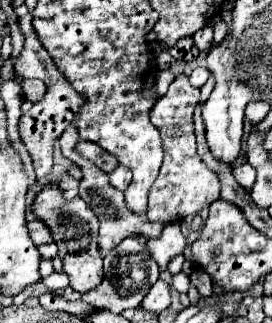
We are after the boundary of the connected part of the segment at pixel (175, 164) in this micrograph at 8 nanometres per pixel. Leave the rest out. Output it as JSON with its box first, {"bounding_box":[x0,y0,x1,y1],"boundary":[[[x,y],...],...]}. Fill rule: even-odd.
{"bounding_box":[147,75,221,223],"boundary":[[[177,75],[175,81],[171,83],[169,91],[163,97],[159,97],[155,107],[151,109],[151,123],[161,131],[163,151],[165,151],[165,159],[163,159],[159,177],[155,179],[155,183],[149,191],[147,215],[151,221],[173,223],[173,221],[179,221],[179,219],[199,213],[203,209],[203,205],[209,205],[211,201],[219,199],[221,183],[219,183],[217,175],[197,155],[197,143],[195,143],[195,131],[193,131],[193,111],[199,101],[201,101],[201,93],[197,87],[193,87],[189,83],[189,77]],[[195,185],[199,187],[197,201],[193,201],[189,197],[189,191]],[[185,193],[187,193],[187,197],[185,197]]]}

